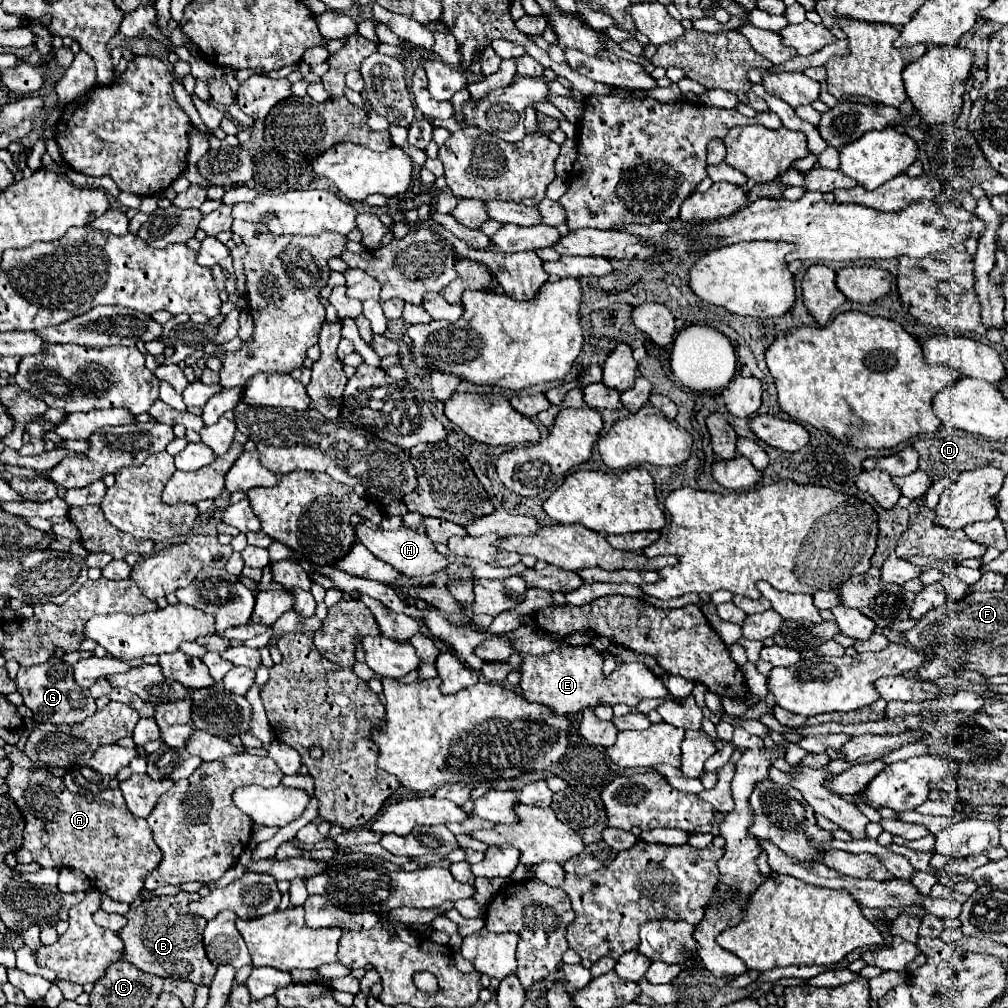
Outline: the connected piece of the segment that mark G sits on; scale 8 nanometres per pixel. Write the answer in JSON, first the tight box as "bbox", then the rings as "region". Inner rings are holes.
{"bbox":[18,655,96,725],"region":[[[54,655],[50,661],[30,667],[20,667],[18,671],[18,693],[24,697],[24,705],[34,711],[36,723],[54,723],[54,725],[74,725],[96,713],[94,697],[76,685],[72,677],[72,667],[62,661],[62,655]]]}

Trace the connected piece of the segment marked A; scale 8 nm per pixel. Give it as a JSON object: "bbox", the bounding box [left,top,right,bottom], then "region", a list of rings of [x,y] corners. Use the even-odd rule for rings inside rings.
{"bbox":[4,745,162,903],"region":[[[6,745],[4,749],[12,761],[12,773],[6,777],[8,797],[16,801],[26,817],[24,845],[14,851],[16,861],[80,869],[110,899],[132,903],[144,887],[144,877],[160,865],[162,857],[146,819],[136,819],[128,813],[120,789],[106,789],[92,799],[72,793],[60,777],[32,765],[18,747]]]}

